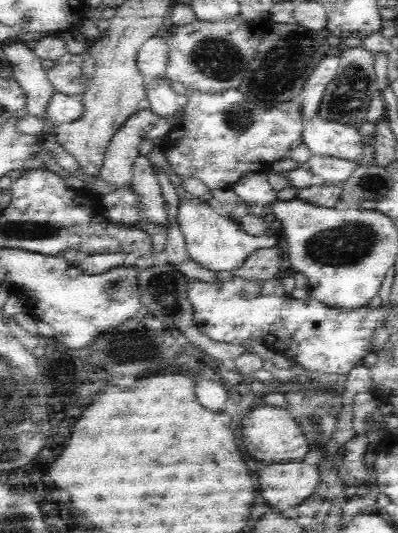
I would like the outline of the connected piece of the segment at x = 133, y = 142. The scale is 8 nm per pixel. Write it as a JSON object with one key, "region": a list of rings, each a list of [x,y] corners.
{"region":[[[150,109],[139,110],[112,136],[97,176],[110,184],[111,190],[130,188],[134,160],[140,155],[139,144],[159,120]]]}

